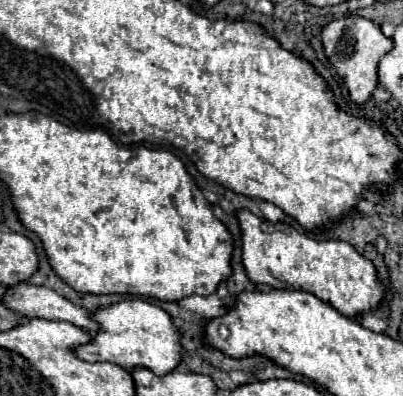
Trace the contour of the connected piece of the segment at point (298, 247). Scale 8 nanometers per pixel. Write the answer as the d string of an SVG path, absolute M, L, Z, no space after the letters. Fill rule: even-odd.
M237 210L235 216L241 226L241 262L251 282L271 288L311 292L349 318L381 304L383 286L377 280L375 266L351 244L343 240L317 240L297 232L285 222L269 222L249 210Z

